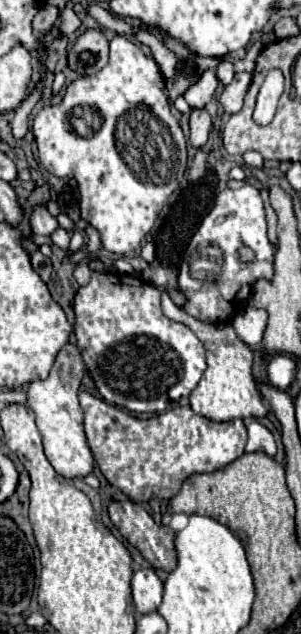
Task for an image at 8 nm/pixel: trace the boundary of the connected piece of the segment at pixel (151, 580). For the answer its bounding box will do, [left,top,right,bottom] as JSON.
[132,567,162,613]

